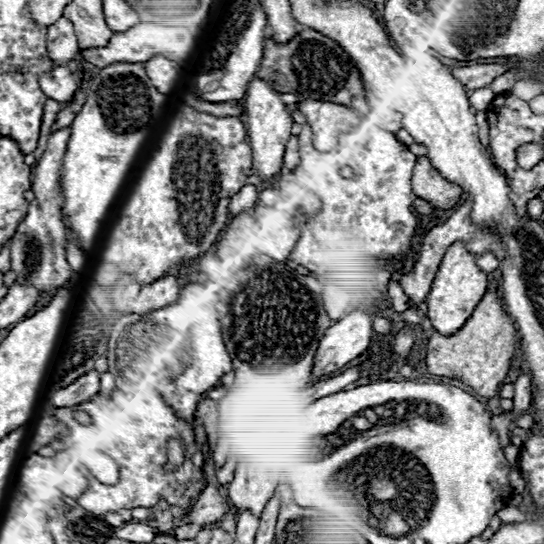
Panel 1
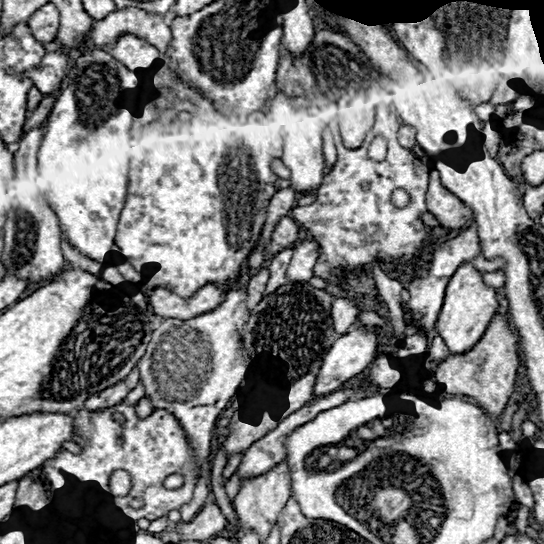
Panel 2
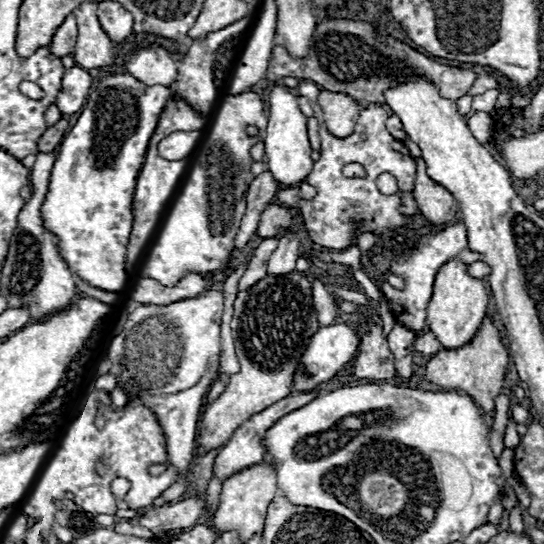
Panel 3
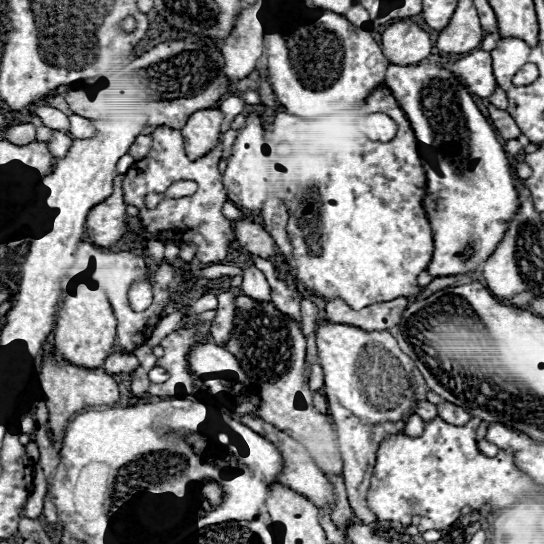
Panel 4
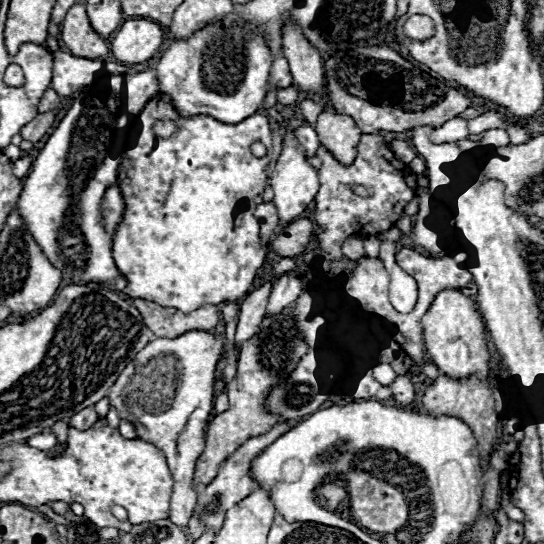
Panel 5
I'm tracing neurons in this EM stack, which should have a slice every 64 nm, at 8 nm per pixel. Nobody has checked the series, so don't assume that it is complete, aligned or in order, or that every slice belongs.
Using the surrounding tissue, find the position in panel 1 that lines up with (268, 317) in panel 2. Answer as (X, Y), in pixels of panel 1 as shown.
(243, 299)

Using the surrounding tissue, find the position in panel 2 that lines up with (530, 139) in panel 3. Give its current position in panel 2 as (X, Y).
(541, 152)

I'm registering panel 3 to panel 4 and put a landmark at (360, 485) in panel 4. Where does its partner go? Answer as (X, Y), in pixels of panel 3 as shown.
(173, 467)

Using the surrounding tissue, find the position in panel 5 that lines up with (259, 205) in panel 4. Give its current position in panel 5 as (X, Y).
(284, 205)

